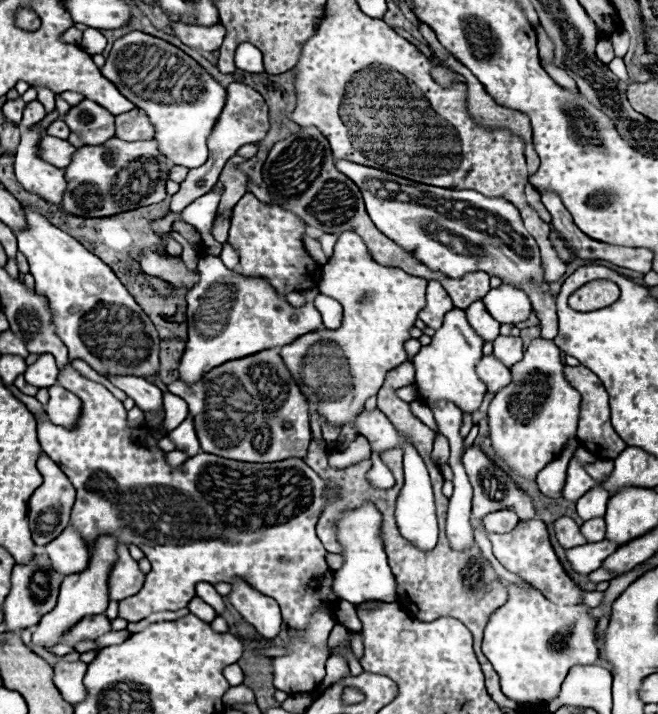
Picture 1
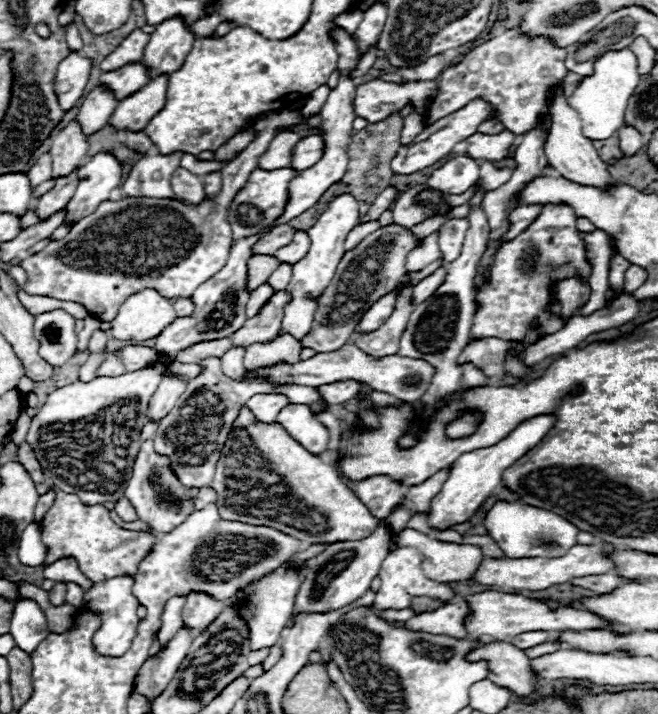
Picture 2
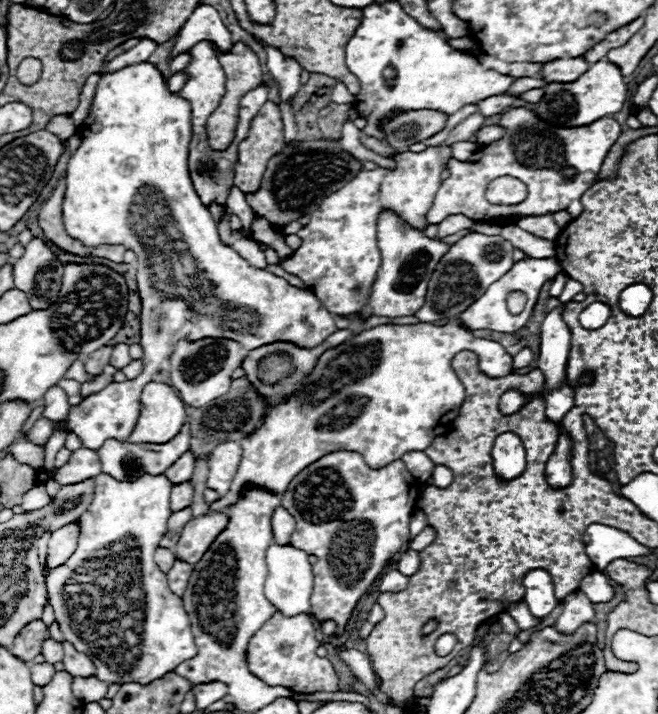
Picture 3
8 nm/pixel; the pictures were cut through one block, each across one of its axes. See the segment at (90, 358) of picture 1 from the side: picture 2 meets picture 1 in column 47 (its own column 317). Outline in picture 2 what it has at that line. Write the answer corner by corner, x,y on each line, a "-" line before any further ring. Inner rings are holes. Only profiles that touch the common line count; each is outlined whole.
340,194
340,196
334,196
332,202
328,202
328,208
322,212
322,216
318,216
314,226
308,230
310,250
292,268
292,280
286,288
292,294
292,302
284,310
284,320
282,320
280,332
288,332
300,340
310,330
310,324
312,324
314,312
316,312
316,298
322,294
322,290
334,278
336,266
344,256
344,240
346,240
348,232
358,224
358,218
360,218
358,200
352,194

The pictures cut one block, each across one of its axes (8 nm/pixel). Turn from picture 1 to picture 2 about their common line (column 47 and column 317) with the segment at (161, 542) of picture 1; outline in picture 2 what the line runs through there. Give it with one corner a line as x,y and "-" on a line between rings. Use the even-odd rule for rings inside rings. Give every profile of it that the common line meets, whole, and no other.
288,404
278,414
278,424
282,424
308,452
322,454
328,448
328,430
316,420
306,404

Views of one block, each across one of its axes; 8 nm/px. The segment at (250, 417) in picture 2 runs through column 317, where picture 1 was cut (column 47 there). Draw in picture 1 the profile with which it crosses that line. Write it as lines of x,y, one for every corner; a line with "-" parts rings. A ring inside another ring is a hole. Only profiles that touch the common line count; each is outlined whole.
40,454
38,458
38,470
44,476
44,484
36,488
36,492
30,498
28,504
28,520
30,520
30,530
32,530
32,540
36,546
44,546
52,542
56,536
62,534
62,530
70,524
70,510
76,502
76,490
66,478
66,474
58,468
56,462
52,462
46,454

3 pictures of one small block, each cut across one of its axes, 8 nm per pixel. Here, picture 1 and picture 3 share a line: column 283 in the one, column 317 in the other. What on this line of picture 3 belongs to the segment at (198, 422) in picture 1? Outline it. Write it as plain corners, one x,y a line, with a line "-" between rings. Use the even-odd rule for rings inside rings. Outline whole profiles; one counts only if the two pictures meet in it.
452,320
444,326
434,324
414,324
414,326
394,326
382,324
370,330
364,330
356,336
350,336
344,344
328,348
316,362
314,370
302,378
298,388
286,402
268,406
264,422
256,426
248,436
242,438
242,460
236,472
232,490
220,500
210,504
210,510
222,510
240,500
244,486
264,488
272,494
286,492
290,480
320,460
322,456
336,450
350,450
364,456
366,464
374,470
400,460
406,452
426,450
436,436
444,436
454,428
454,420
460,412
462,402
466,400
464,386
456,372
452,370
452,358
456,352
472,350
478,354
480,368
488,376
506,376
510,374
512,356
492,340
474,338
468,328
458,320

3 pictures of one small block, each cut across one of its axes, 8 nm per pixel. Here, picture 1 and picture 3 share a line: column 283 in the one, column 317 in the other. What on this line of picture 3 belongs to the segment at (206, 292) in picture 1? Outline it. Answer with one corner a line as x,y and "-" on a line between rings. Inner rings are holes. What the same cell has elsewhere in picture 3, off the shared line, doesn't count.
140,62
140,64
132,64
132,66
124,66
116,72
102,72
100,74
100,82
94,92
94,100
88,112
88,118
84,120
84,124
80,126
82,130
82,144
78,146
78,150
72,154
68,168
66,168
66,194
64,194
64,204
62,204
62,214
64,214
64,224
66,224
66,232
70,232
70,236
82,240
86,246
94,246
94,244
124,244
126,248
132,248
138,254
138,292
142,298
142,336
140,336
140,344
144,348
144,370
138,378
134,378
132,382
120,382
120,384
108,384
104,390
86,396
78,406
72,406
68,412
68,430
76,432
78,438
82,440
82,444
90,450
98,450
108,438
114,440
128,440
138,416
140,416
140,392
144,388
146,382
152,380
154,374
160,372
160,364
174,352
176,344
182,338
190,338
190,340
198,340
204,336
214,336
214,338
230,338
242,344
242,348
246,350
254,350
260,348
264,344
272,344
272,342
290,342
298,348
314,348
326,342
326,338
330,334
334,334
338,328
334,326
334,318
332,314
322,306
322,302
316,298
316,294
306,288
300,290
296,286
290,286
288,280
274,276
268,270
260,270
254,268
252,264
248,264
236,250
232,250
230,246
224,246
220,242
218,230
216,230
216,222
212,218
212,214
208,212
208,208
200,202
196,190
192,188
192,180
188,174
188,144
192,138
192,124
190,124
190,104
180,98
178,94
172,94
168,90
168,80
162,76
162,72
156,68
156,64
150,62

